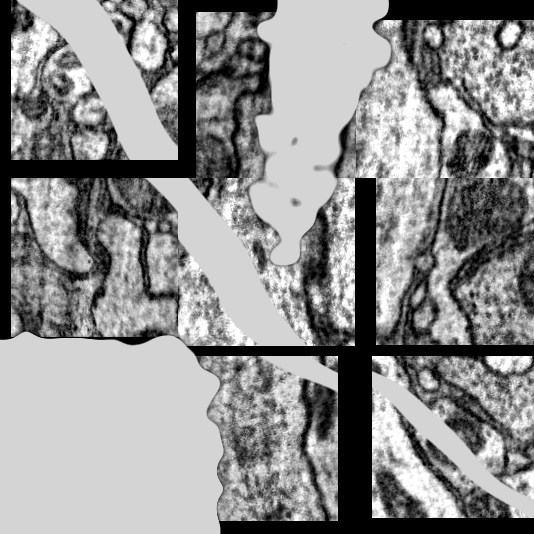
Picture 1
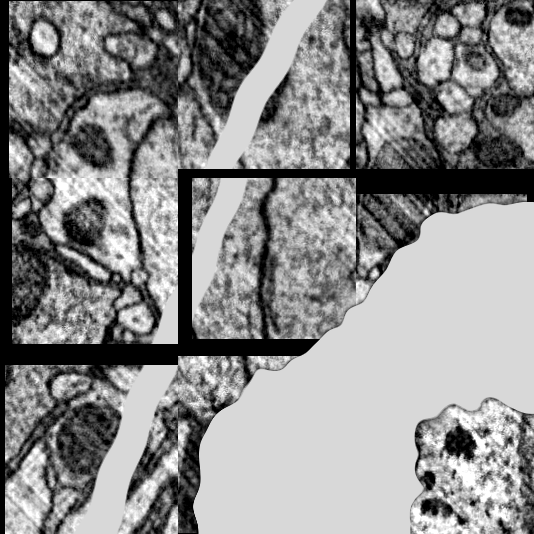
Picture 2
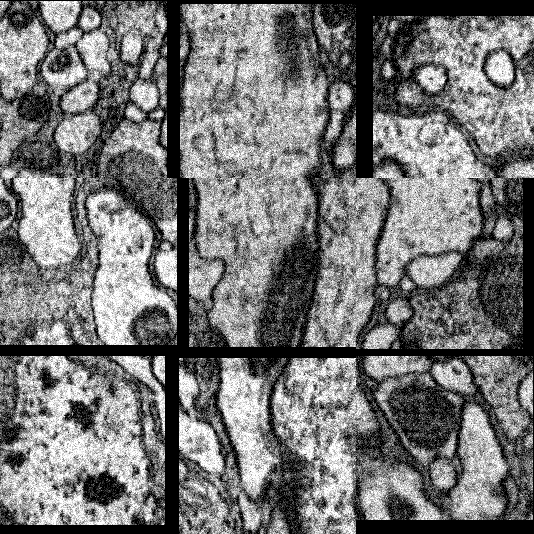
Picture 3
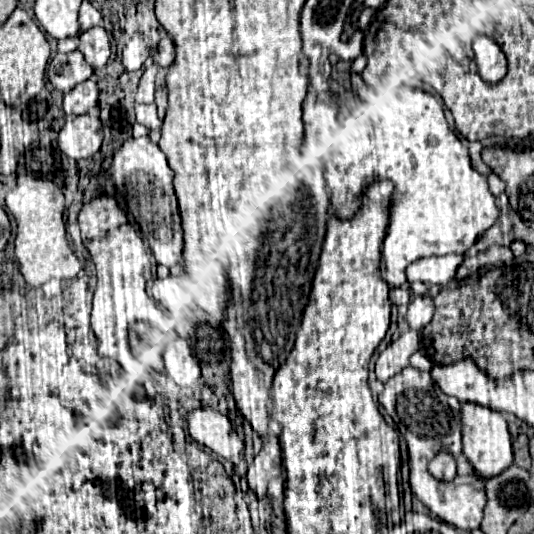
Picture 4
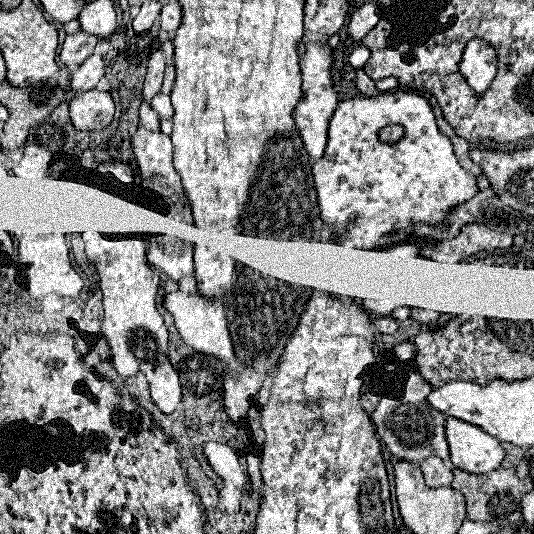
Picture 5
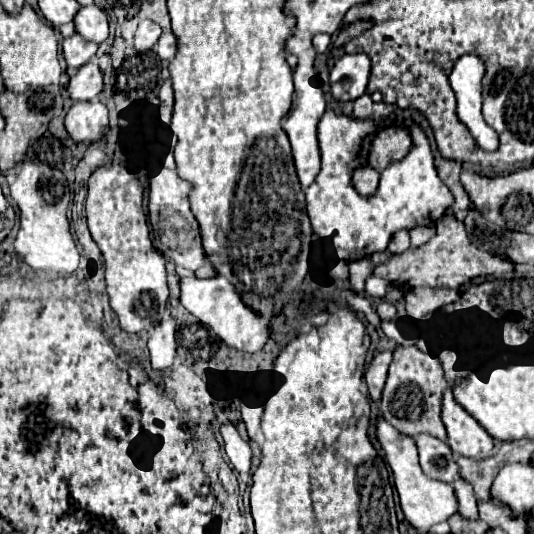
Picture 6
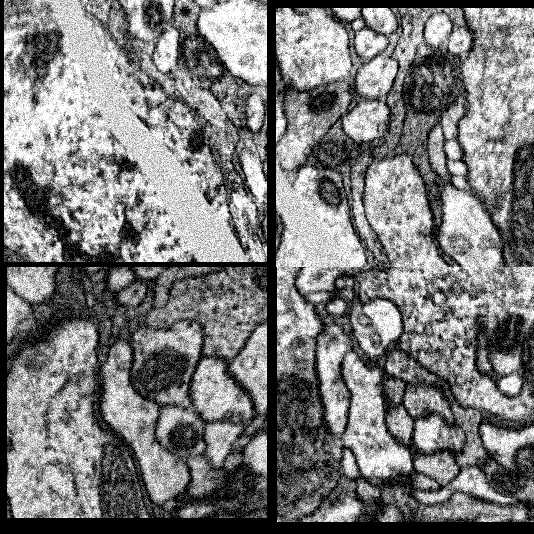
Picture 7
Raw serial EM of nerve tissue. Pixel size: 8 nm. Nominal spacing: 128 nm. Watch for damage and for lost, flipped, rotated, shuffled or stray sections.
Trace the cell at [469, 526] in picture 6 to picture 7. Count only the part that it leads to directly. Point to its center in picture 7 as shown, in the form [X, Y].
[206, 484]

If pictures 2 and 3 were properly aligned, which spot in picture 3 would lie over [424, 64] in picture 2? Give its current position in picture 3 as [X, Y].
[112, 67]

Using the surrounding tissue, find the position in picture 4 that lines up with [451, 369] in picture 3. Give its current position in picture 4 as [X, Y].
[460, 376]

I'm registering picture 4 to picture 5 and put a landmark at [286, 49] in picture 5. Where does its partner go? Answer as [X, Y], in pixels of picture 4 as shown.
[278, 70]

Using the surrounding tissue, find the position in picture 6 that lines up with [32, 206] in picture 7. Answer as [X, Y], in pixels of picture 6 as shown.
[41, 471]

